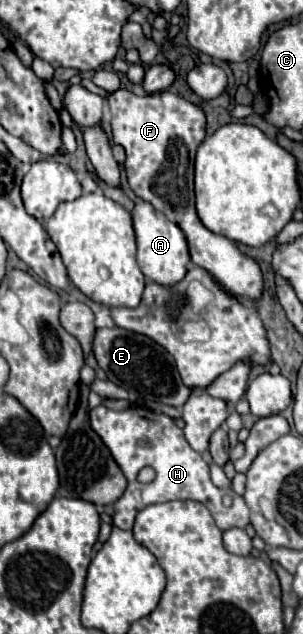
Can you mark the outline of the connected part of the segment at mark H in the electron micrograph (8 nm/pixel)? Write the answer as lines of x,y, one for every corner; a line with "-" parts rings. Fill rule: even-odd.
101,404
89,412
89,420
93,430
97,430
101,440
111,450
115,462
121,466
129,482
123,496
113,504
115,508
113,524
117,528
131,530
135,524
135,516
139,514
141,508
149,504
171,502
171,500
197,500
205,504
221,530
245,528
251,522
251,510
245,504
245,500
237,496
231,488
223,490
211,482
209,466
203,462
201,454
195,452
185,442
185,436
181,428
177,428
173,418
165,414
157,414
143,406
131,406
123,412
115,412
-
145,466
151,466
157,472
151,484
141,484
137,480
137,472

